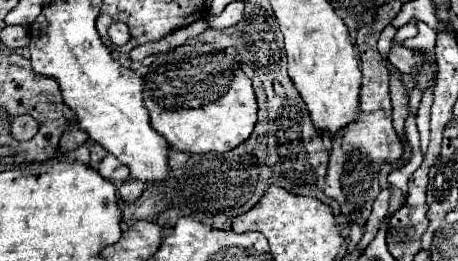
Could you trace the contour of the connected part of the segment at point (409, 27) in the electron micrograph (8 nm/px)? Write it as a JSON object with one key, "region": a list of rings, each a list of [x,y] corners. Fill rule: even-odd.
{"region":[[[413,19],[413,21],[409,21],[407,25],[403,25],[403,27],[397,31],[397,37],[395,37],[395,41],[399,43],[399,41],[411,39],[411,37],[415,37],[415,35],[417,35],[417,21]]]}

